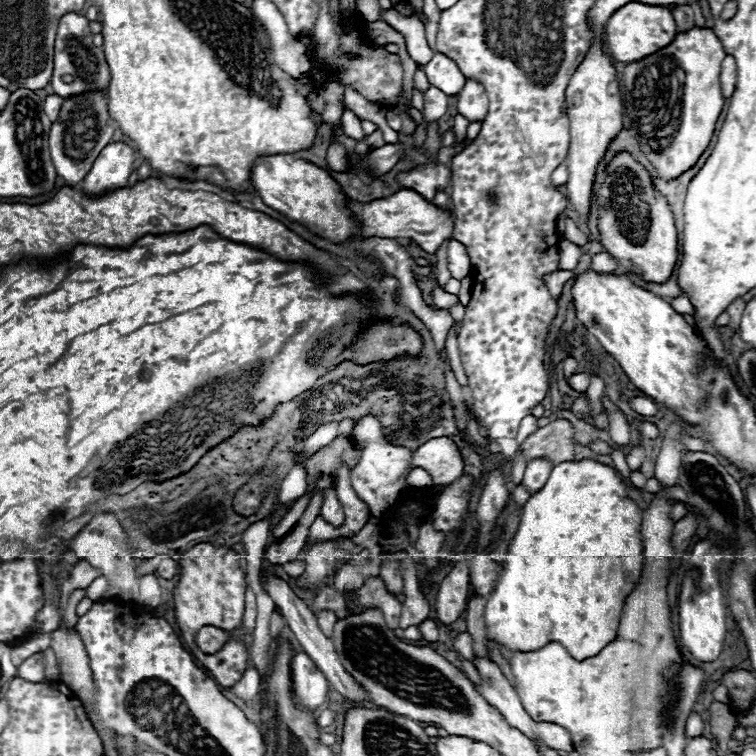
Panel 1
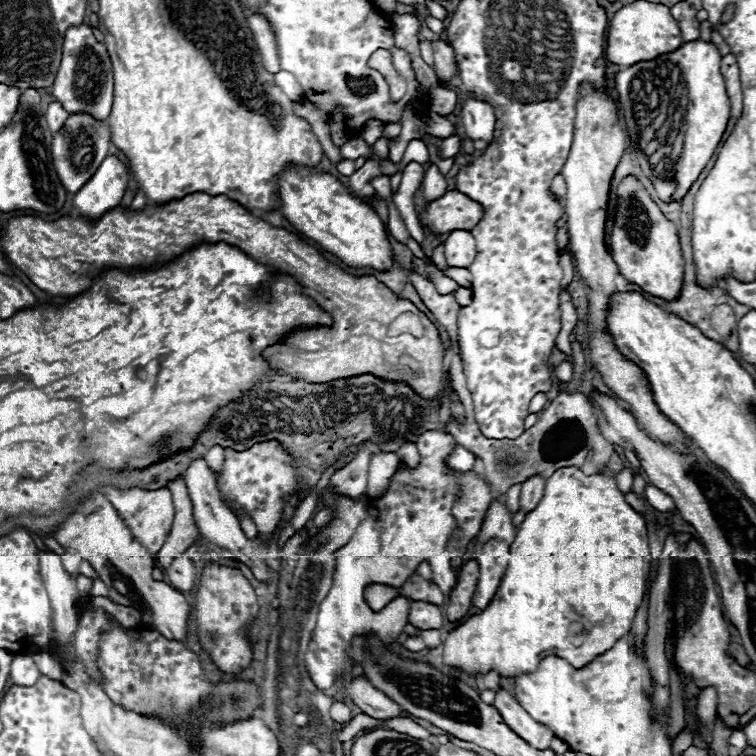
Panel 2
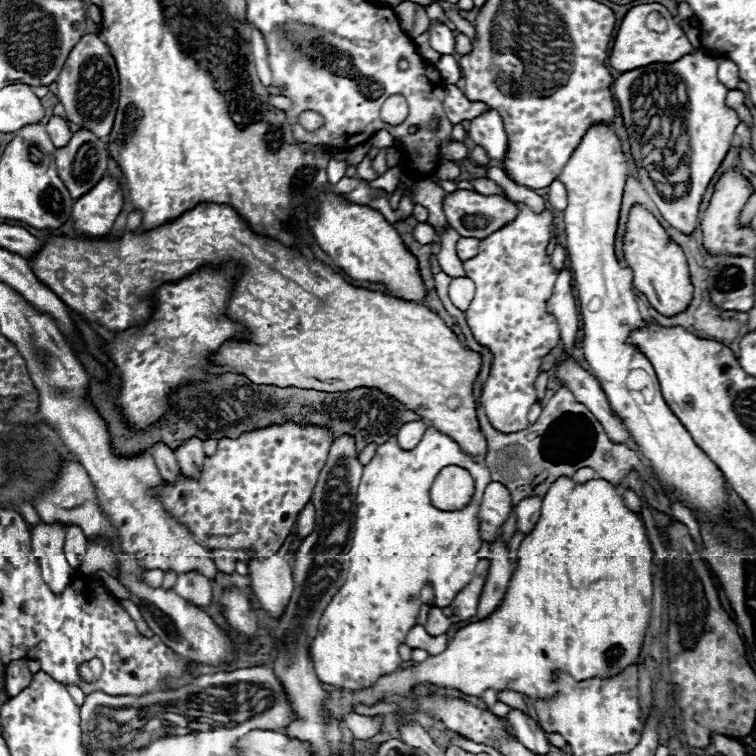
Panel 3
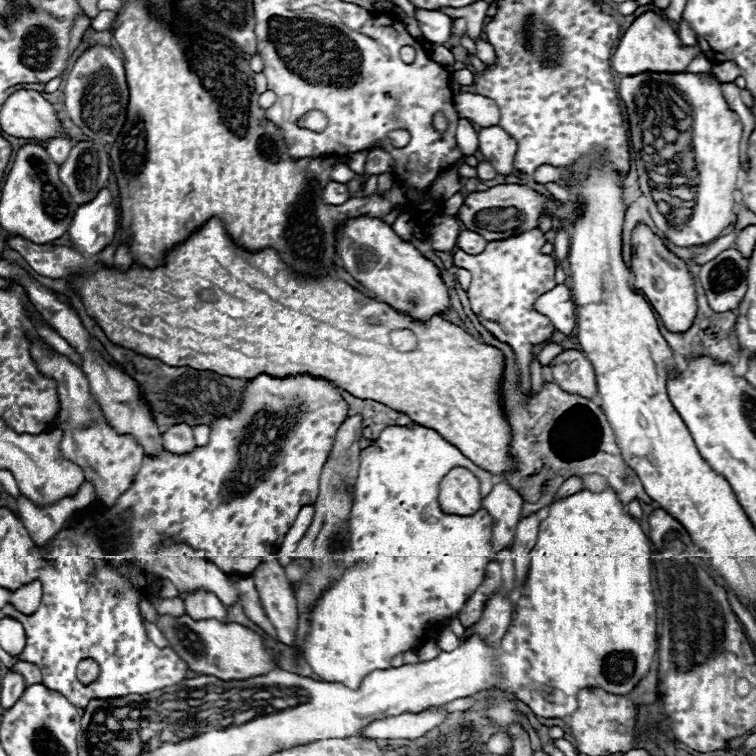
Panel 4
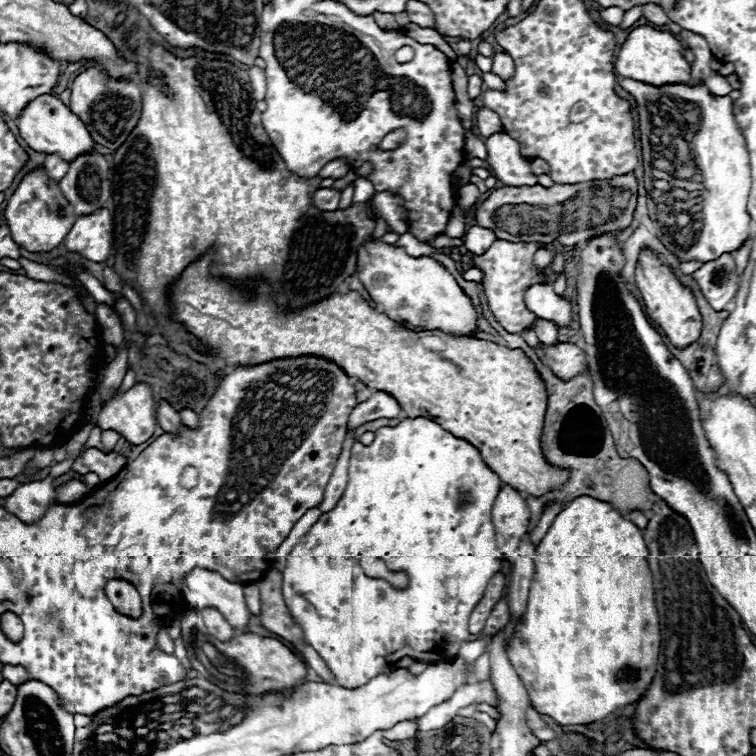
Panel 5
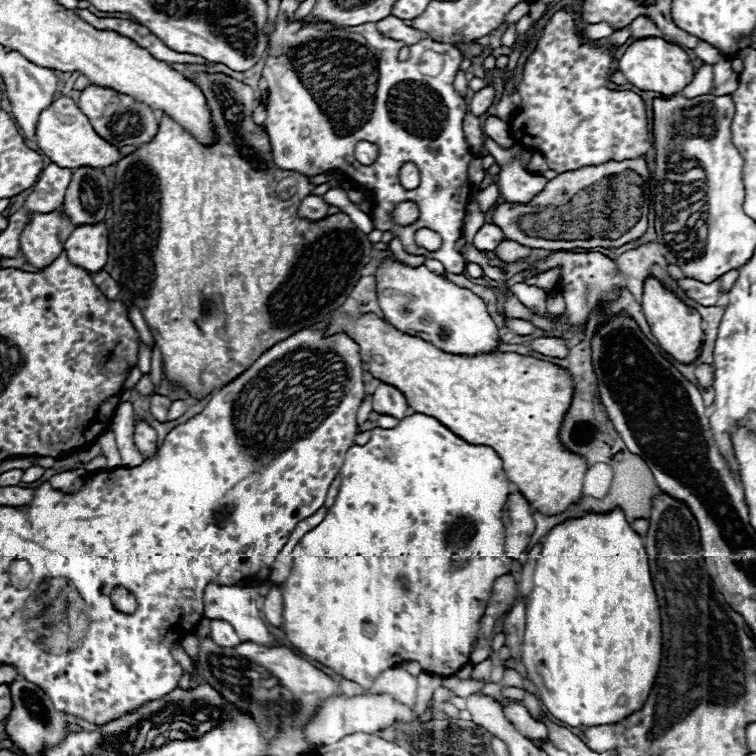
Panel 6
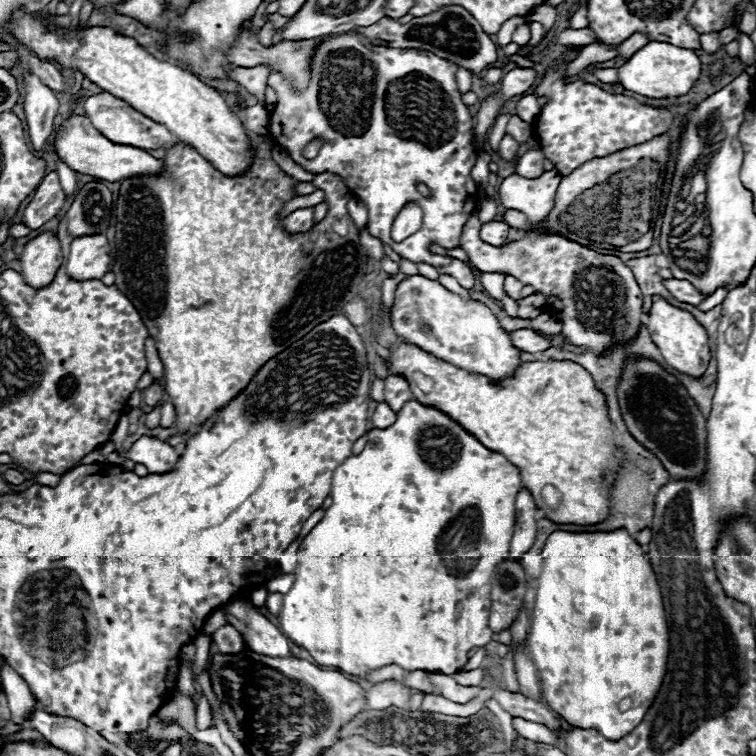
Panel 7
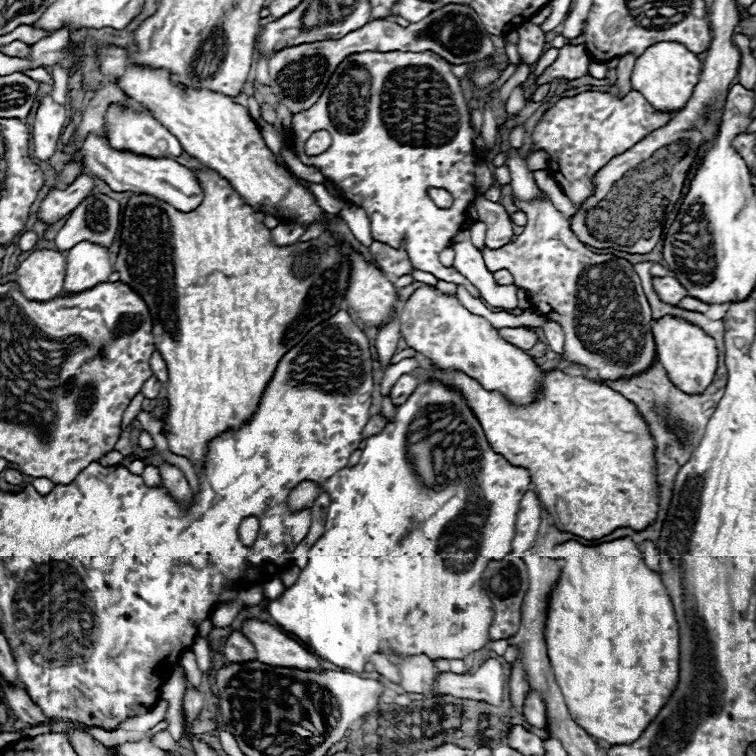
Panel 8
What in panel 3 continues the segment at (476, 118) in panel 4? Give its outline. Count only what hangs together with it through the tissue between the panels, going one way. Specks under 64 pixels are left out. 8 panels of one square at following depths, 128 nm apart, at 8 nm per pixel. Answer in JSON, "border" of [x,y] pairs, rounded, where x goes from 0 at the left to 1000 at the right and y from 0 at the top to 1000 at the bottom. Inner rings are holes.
{"border":[[[590,111],[587,116],[590,116],[590,122],[587,122],[590,124],[590,130],[587,130],[587,148],[601,164],[606,164],[611,159],[624,159],[627,153],[638,151],[640,146],[648,146],[638,135],[622,135],[614,127],[614,122],[606,114],[601,114],[601,111]]]}

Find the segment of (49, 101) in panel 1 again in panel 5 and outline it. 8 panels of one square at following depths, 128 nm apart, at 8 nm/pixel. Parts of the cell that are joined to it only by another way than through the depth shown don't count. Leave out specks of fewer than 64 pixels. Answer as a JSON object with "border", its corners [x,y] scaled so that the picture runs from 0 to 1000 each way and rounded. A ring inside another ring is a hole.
{"border":[[[63,204],[58,212],[58,220],[63,233],[71,238],[82,238],[82,233],[90,228],[90,214],[82,212],[77,204]]]}

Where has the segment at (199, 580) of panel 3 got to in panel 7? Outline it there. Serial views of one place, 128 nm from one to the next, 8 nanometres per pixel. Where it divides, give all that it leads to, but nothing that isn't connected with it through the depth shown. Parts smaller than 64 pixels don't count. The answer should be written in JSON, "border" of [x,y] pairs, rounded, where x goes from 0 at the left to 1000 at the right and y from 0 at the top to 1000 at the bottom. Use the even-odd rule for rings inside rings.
{"border":[[[304,825],[288,831],[280,839],[280,849],[286,852],[288,862],[294,862],[294,865],[312,865],[312,862],[320,862],[325,857],[325,849],[323,849],[320,839]]]}

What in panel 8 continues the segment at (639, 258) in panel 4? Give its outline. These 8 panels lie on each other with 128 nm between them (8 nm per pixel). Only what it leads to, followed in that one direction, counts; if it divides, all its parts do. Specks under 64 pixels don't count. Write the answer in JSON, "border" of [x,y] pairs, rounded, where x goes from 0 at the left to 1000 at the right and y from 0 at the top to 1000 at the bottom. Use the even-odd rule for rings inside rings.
{"border":[[[876,418],[873,423],[865,423],[862,444],[868,452],[870,474],[881,487],[881,495],[886,497],[886,503],[892,503],[892,508],[897,508],[897,513],[913,521],[923,521],[939,511],[950,484],[950,463],[947,463],[944,447],[939,447],[921,429],[913,429],[910,423],[902,423],[894,418]]]}

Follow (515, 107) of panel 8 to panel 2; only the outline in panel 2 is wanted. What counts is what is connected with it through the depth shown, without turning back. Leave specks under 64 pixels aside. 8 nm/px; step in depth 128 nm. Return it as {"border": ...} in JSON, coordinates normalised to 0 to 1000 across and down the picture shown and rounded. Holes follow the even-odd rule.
{"border":[[[616,130],[616,132],[611,132],[608,151],[611,151],[611,167],[624,185],[630,185],[630,183],[638,183],[640,188],[651,185],[656,156],[653,156],[653,146],[646,135],[638,135],[630,130]]]}

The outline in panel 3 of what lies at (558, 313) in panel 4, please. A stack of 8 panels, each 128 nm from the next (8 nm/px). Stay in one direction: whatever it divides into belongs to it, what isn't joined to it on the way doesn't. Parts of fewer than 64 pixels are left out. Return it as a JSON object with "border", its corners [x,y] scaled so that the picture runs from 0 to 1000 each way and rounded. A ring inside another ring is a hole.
{"border":[[[746,352],[738,362],[738,370],[733,376],[733,384],[730,384],[730,392],[725,397],[722,410],[730,418],[735,418],[749,471],[757,471],[765,434],[767,434],[767,421],[765,421],[762,397],[757,392],[757,360],[751,352]]]}

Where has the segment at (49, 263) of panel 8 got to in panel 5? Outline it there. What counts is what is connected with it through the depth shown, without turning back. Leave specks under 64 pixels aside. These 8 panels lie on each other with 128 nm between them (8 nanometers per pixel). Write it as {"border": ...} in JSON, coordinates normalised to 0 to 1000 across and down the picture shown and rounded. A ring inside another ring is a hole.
{"border":[[[48,220],[45,225],[29,233],[21,251],[11,262],[11,270],[5,275],[5,288],[19,320],[40,333],[66,333],[85,317],[95,296],[101,294],[95,270],[82,257],[77,241],[69,238],[56,220]]]}

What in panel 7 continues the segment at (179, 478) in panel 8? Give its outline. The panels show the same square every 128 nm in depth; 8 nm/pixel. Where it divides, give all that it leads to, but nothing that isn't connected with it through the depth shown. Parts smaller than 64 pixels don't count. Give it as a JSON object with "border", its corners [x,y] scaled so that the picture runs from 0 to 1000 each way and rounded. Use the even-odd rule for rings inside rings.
{"border":[[[185,577],[172,595],[161,598],[159,606],[172,606],[175,611],[185,611],[196,619],[196,624],[220,624],[225,622],[233,608],[235,608],[235,598],[201,577]]]}

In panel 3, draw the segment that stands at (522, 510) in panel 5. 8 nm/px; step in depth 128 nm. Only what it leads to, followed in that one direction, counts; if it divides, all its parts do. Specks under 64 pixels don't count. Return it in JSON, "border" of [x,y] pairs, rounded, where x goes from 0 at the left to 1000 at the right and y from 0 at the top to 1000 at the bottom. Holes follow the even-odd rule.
{"border":[[[648,638],[640,648],[632,688],[635,688],[635,709],[643,709],[643,717],[653,714],[659,709],[661,696],[667,693],[672,677],[675,677],[677,661],[669,643],[659,638]]]}

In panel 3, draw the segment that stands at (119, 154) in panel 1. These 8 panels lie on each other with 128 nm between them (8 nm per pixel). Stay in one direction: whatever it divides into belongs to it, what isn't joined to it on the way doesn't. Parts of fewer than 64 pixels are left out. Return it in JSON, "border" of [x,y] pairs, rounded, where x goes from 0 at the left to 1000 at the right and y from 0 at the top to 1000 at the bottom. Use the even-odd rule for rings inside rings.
{"border":[[[138,230],[135,238],[98,267],[95,294],[106,310],[132,315],[140,312],[159,283],[164,257],[153,235]]]}

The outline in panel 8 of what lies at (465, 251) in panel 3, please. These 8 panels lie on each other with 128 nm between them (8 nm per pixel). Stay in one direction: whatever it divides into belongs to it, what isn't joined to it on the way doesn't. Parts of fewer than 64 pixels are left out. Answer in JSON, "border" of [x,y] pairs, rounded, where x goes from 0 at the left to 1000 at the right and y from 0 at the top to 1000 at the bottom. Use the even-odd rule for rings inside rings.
{"border":[[[640,259],[630,262],[627,272],[632,280],[632,291],[643,294],[643,299],[646,299],[640,323],[646,328],[661,328],[661,325],[672,323],[680,310],[677,310],[675,283],[667,278],[667,272],[661,272],[659,267],[648,267]]]}

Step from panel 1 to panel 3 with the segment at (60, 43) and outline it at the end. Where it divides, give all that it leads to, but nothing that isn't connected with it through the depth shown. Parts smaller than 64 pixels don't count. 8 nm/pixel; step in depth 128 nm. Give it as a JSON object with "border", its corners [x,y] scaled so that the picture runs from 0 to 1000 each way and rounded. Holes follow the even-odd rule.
{"border":[[[127,45],[108,48],[93,66],[87,85],[74,106],[74,127],[87,146],[87,159],[116,169],[130,183],[143,180],[156,143],[159,127],[156,122],[159,122],[156,93],[143,61]]]}

